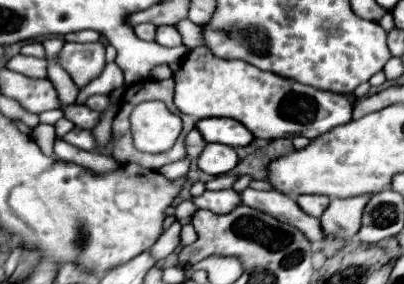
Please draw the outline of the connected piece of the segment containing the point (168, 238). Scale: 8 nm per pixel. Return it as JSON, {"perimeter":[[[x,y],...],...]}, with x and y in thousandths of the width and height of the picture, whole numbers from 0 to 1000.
{"perimeter":[[[431,782],[416,810],[406,810],[401,817],[401,831],[376,859],[376,873],[371,873],[371,901],[381,908],[381,915],[401,915],[401,908],[411,908],[436,866],[441,866],[441,824],[446,824],[446,803],[450,803],[450,789],[446,782]]]}

